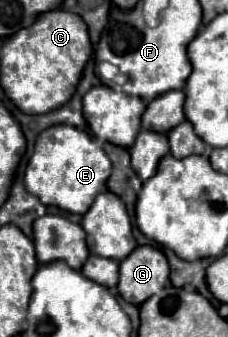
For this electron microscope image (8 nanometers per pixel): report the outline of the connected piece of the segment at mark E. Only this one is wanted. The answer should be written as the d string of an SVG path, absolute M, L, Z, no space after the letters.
M54 125L44 129L34 145L34 155L28 161L24 185L44 205L60 207L68 213L84 215L94 197L106 189L106 181L112 173L112 163L102 147L90 139L86 131L70 125Z

